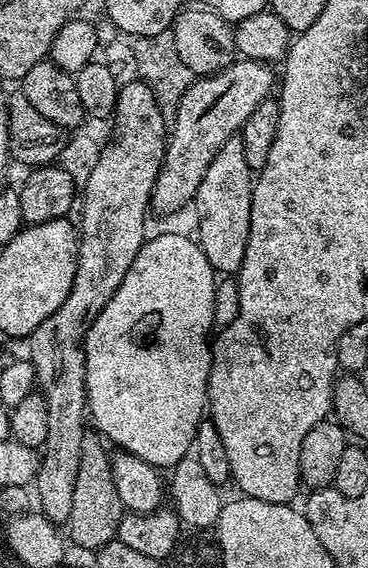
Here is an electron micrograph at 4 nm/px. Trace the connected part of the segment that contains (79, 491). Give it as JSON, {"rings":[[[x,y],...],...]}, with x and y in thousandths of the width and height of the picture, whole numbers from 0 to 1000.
{"rings":[[[228,759],[220,771],[220,817],[209,820],[209,849],[193,852],[193,896],[177,924],[190,956],[196,951],[209,963],[247,965],[245,968],[274,967],[296,952],[315,949],[323,942],[323,921],[340,907],[318,856],[307,856],[296,796],[291,803],[277,780],[283,776],[255,759]]]}

